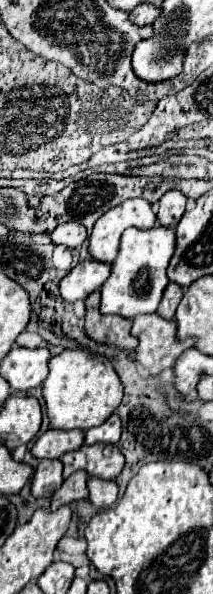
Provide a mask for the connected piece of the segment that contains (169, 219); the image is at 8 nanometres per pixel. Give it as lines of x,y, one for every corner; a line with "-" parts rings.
181,191
165,193
159,199
159,205
157,205
157,221
159,221
159,225
175,229
181,215
185,213
185,203
187,203
187,197

